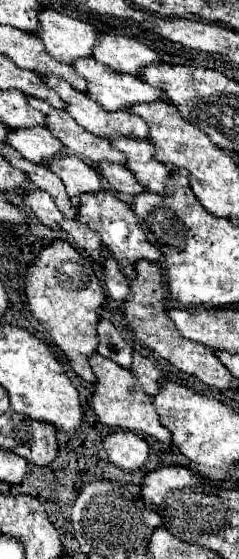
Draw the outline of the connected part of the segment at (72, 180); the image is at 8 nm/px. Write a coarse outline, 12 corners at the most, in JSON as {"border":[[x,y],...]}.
{"border":[[72,155],[48,169],[62,177],[68,197],[104,191],[94,165]]}

